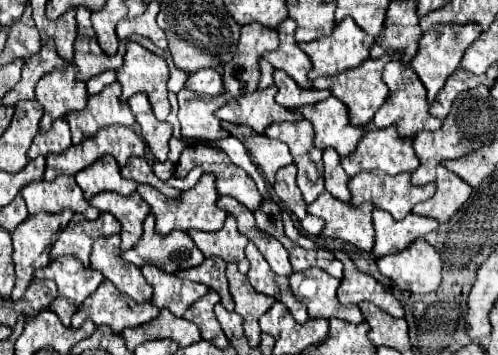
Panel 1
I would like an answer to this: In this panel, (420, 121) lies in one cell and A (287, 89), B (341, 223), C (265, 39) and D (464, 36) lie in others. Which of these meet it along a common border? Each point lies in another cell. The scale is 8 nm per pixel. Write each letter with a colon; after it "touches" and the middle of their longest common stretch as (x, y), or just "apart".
A: apart
B: apart
C: apart
D: touches (421, 82)

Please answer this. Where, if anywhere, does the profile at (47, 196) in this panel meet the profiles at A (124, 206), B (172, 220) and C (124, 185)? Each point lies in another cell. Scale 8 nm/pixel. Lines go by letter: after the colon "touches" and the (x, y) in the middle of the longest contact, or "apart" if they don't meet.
A: touches (94, 207)
B: apart
C: touches (81, 189)

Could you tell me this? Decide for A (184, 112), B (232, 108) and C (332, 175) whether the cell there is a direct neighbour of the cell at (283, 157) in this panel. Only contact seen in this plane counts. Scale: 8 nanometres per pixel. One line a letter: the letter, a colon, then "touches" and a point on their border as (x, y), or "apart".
A: touches (223, 128)
B: touches (242, 125)
C: apart

